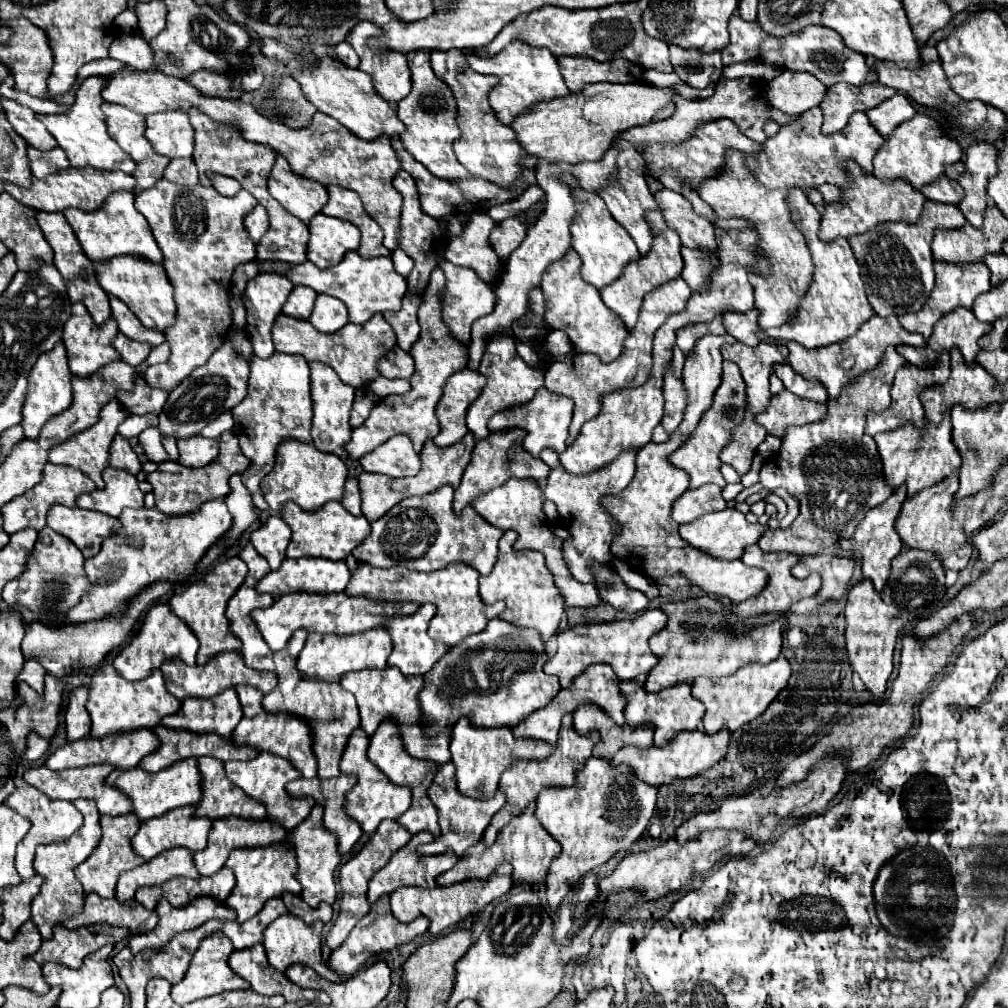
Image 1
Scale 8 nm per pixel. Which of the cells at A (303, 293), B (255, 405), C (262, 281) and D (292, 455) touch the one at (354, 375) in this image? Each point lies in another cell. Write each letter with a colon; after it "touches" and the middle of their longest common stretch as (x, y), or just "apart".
A: touches (294, 316)
B: touches (292, 354)
C: touches (270, 332)
D: apart

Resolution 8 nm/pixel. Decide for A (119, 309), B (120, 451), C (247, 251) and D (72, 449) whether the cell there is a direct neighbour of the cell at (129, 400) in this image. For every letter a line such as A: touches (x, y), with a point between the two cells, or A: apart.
A: apart
B: apart
C: touches (152, 386)
D: touches (122, 406)

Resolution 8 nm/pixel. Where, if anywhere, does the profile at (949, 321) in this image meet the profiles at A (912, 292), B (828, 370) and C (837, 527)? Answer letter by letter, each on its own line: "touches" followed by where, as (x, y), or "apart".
A: apart
B: touches (911, 346)
C: touches (900, 354)

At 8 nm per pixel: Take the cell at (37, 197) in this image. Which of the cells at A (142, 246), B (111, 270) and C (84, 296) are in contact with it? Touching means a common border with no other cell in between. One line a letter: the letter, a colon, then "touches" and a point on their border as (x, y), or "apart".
A: touches (101, 205)
B: apart
C: touches (49, 211)

